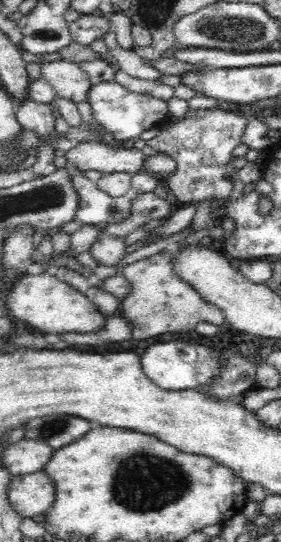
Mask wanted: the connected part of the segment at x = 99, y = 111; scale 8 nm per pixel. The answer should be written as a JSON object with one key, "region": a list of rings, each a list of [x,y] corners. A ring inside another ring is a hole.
{"region":[[[115,81],[92,84],[87,101],[91,105],[93,119],[113,135],[117,141],[127,141],[139,137],[144,131],[160,127],[163,124],[163,119],[170,117],[169,107],[165,100],[131,93]]]}

